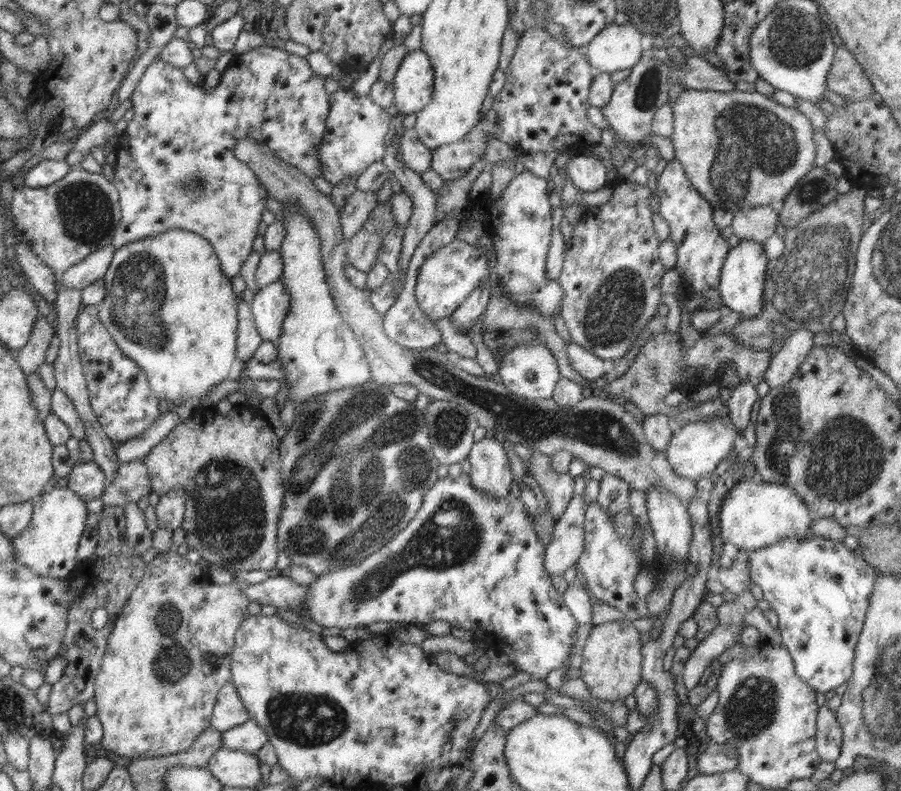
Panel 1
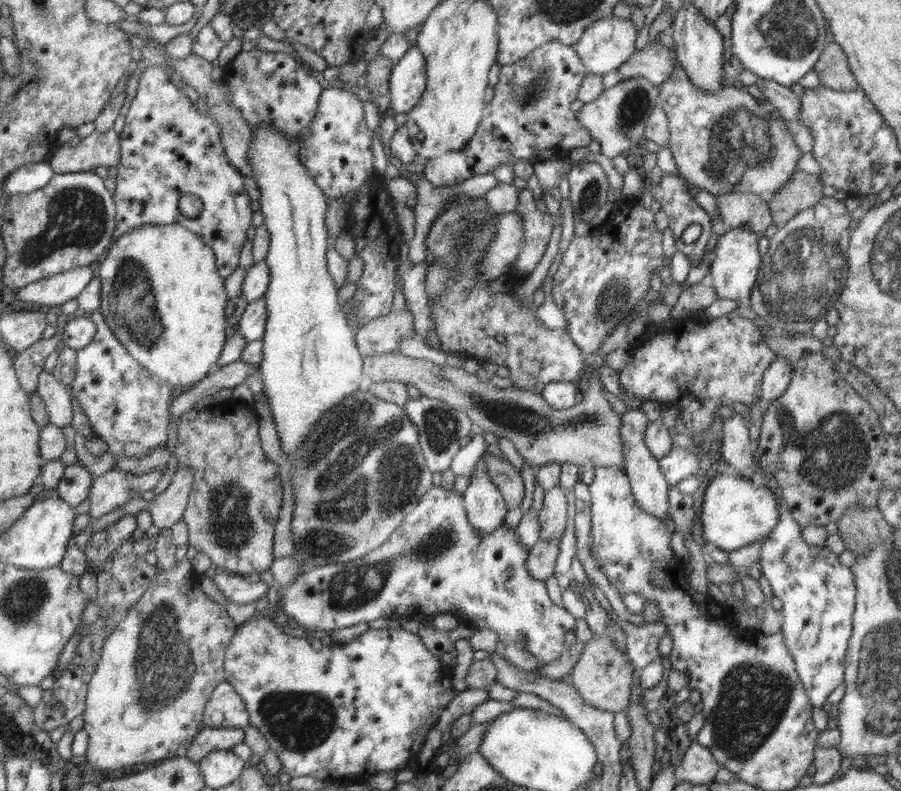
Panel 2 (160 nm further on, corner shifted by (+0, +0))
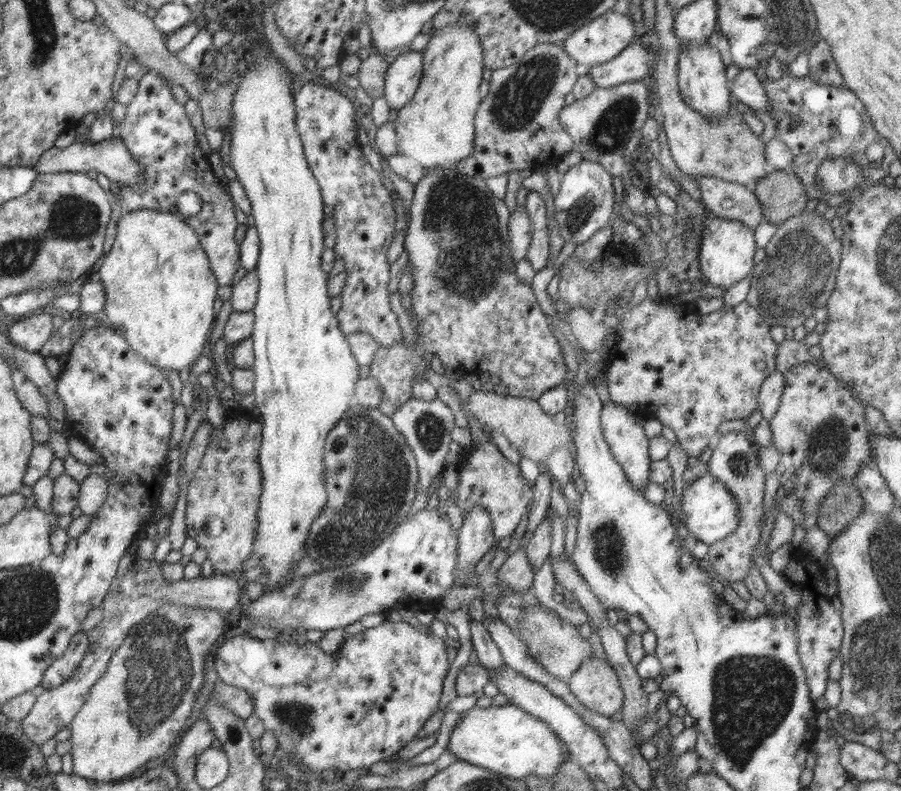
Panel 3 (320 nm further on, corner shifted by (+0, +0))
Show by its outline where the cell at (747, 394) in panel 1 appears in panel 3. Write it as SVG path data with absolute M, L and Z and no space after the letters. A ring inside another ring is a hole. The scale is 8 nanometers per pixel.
M733 431L722 434L712 445L712 455L707 463L707 470L714 478L724 483L724 486L727 486L727 489L735 496L739 504L739 525L728 537L709 545L709 551L705 558L710 561L711 567L714 568L714 572L718 575L720 582L726 581L730 584L742 582L746 579L746 575L750 573L753 565L755 565L752 560L752 552L754 552L756 544L760 542L761 520L765 516L765 506L763 503L765 495L765 474L758 463L759 458L757 457L756 451L754 451L753 445L744 434Z

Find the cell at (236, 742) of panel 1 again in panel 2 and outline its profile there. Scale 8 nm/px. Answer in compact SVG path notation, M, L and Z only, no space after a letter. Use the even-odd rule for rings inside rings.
M203 726L188 747L186 757L192 762L198 763L209 752L218 749L231 750L234 745L244 742L244 735L243 727L215 729Z

